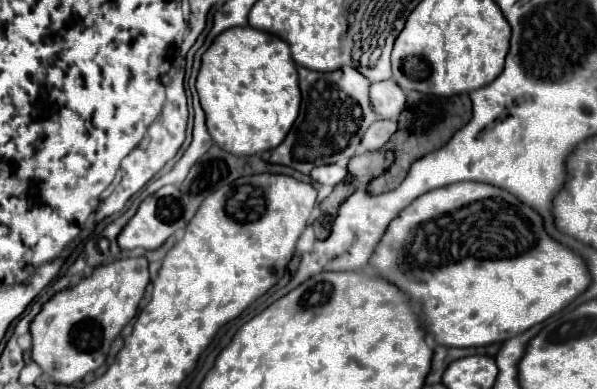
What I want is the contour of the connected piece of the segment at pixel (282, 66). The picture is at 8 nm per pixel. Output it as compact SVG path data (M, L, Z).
M251 26L231 28L213 40L201 58L195 86L213 142L235 156L253 156L277 148L291 130L301 104L289 44Z

